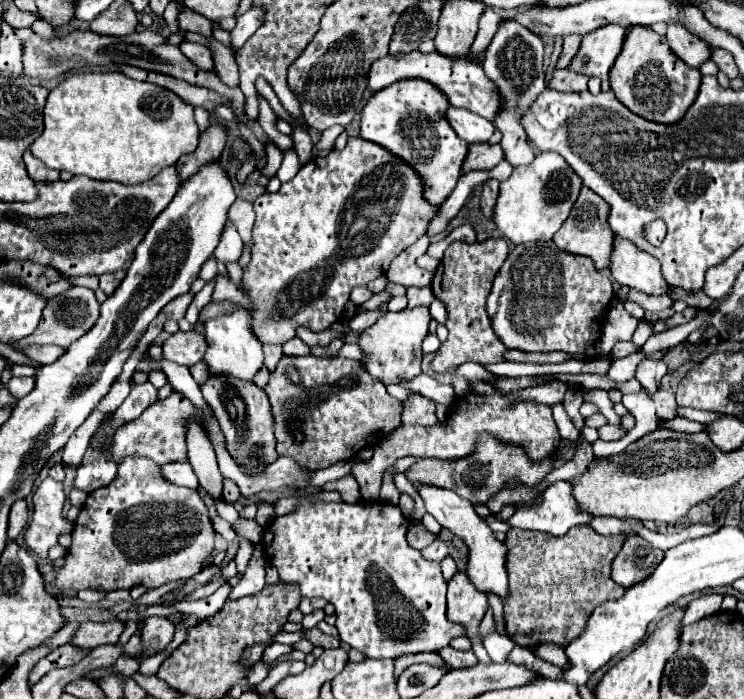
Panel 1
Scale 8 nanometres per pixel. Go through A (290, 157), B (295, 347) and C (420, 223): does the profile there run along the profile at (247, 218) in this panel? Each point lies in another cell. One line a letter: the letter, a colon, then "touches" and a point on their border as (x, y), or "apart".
A: apart
B: apart
C: touches (253, 225)

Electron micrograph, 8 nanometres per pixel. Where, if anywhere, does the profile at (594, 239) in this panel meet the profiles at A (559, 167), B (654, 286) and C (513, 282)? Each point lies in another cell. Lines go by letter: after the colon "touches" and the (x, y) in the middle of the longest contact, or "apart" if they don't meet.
A: touches (568, 214)
B: touches (610, 253)
C: touches (580, 255)

